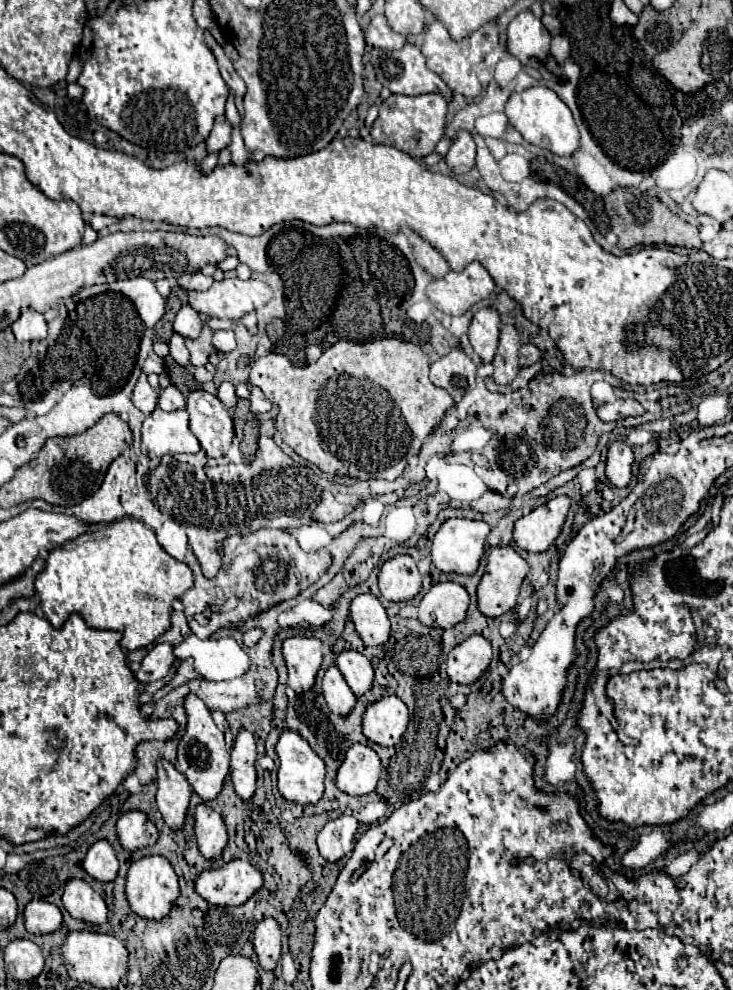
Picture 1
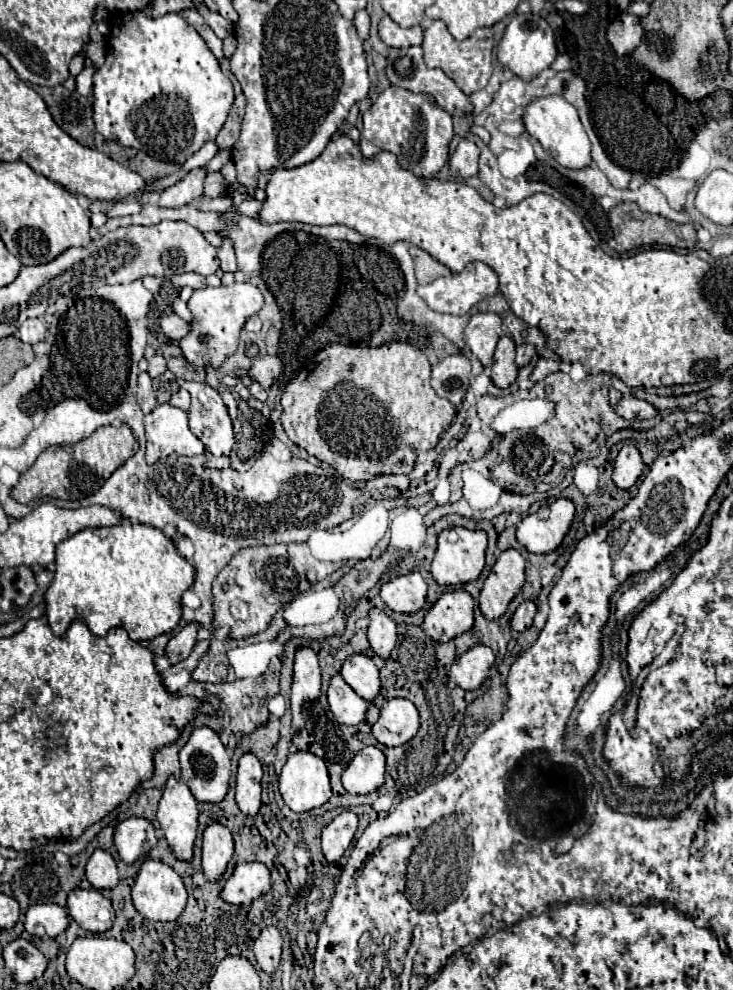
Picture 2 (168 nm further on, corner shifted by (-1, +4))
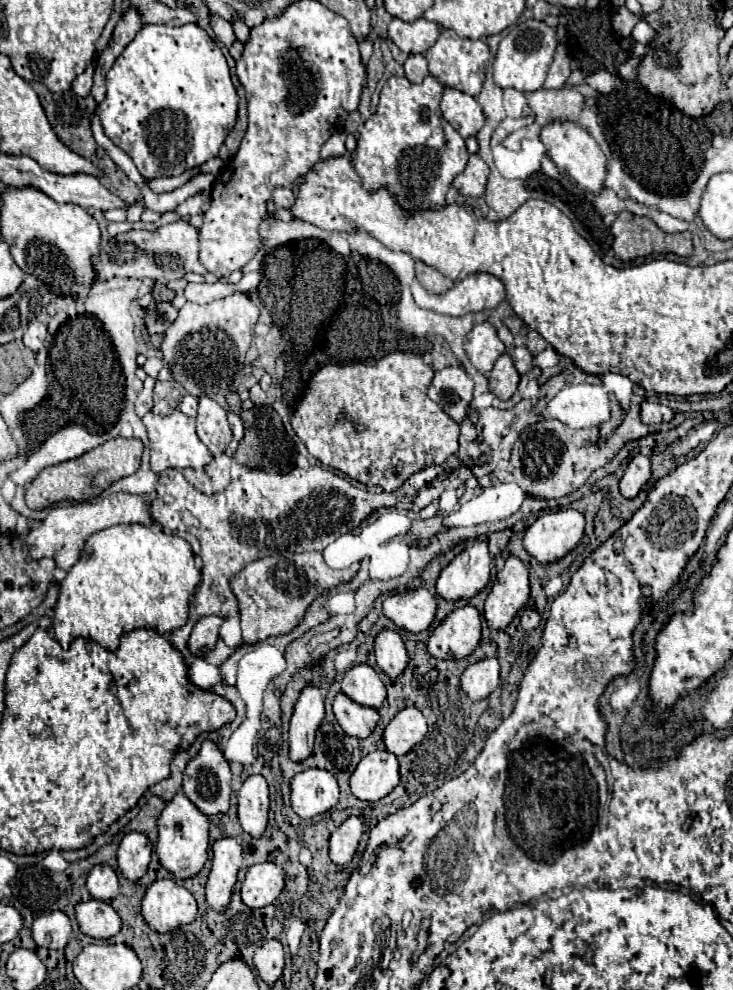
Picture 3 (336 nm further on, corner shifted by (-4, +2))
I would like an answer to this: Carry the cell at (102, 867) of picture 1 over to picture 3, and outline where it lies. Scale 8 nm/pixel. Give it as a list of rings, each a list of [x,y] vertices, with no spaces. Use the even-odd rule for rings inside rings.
[[[96,864],[92,868],[92,872],[88,874],[86,880],[86,888],[92,894],[92,898],[110,902],[120,894],[120,884],[118,884],[118,876],[114,872],[114,868],[110,868],[108,864]]]

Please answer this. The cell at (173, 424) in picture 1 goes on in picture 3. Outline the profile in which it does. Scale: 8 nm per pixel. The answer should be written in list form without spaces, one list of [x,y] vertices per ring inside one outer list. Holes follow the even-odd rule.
[[[174,410],[168,416],[158,416],[154,412],[148,412],[142,418],[144,426],[148,428],[148,440],[150,440],[150,466],[154,472],[162,472],[166,468],[204,468],[210,460],[212,454],[206,448],[206,444],[196,436],[194,420],[190,416],[184,416],[180,410]]]

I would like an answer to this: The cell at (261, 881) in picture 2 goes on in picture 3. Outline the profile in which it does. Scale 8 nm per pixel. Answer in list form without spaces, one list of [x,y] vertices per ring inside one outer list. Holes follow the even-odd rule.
[[[272,862],[254,864],[248,868],[240,888],[242,902],[248,908],[262,908],[272,904],[284,888],[284,872]]]

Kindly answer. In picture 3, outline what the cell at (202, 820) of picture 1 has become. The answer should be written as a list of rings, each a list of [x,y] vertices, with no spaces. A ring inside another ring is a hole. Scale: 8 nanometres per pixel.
[[[218,838],[212,846],[214,860],[206,882],[206,902],[210,908],[222,912],[230,900],[238,870],[242,868],[242,848],[238,838]]]

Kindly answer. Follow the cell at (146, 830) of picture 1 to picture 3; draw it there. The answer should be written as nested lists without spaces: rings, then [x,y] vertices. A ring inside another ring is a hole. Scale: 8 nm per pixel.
[[[128,832],[118,846],[118,868],[128,880],[140,880],[150,864],[152,844],[142,832]]]

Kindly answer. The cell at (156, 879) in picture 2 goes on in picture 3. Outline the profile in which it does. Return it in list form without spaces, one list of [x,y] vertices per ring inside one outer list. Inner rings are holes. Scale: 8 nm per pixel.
[[[170,878],[154,880],[142,900],[142,916],[156,932],[168,932],[196,918],[196,900]]]

